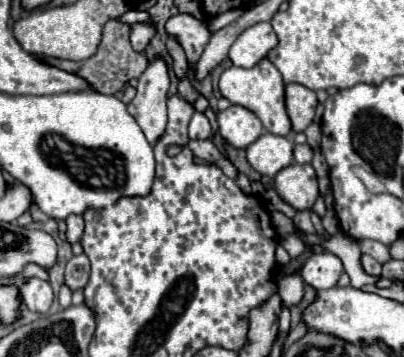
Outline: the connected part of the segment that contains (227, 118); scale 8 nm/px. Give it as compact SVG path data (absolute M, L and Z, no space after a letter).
M230 106L218 112L218 132L234 148L248 148L264 134L264 126L256 114L244 106Z

